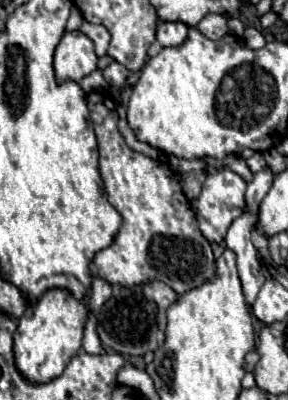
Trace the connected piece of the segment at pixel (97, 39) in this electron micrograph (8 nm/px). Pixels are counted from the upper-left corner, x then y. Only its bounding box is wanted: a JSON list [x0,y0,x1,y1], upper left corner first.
[79,20,111,56]

